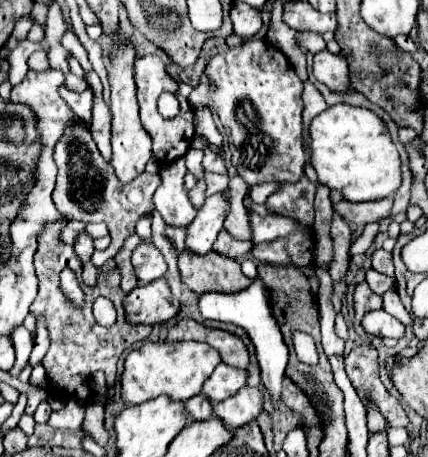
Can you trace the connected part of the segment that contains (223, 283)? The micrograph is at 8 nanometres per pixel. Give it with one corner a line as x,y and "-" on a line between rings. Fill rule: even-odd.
180,254
180,276
182,282
196,294
204,292
236,292
250,284
250,280
240,272
240,264
228,256
216,254

